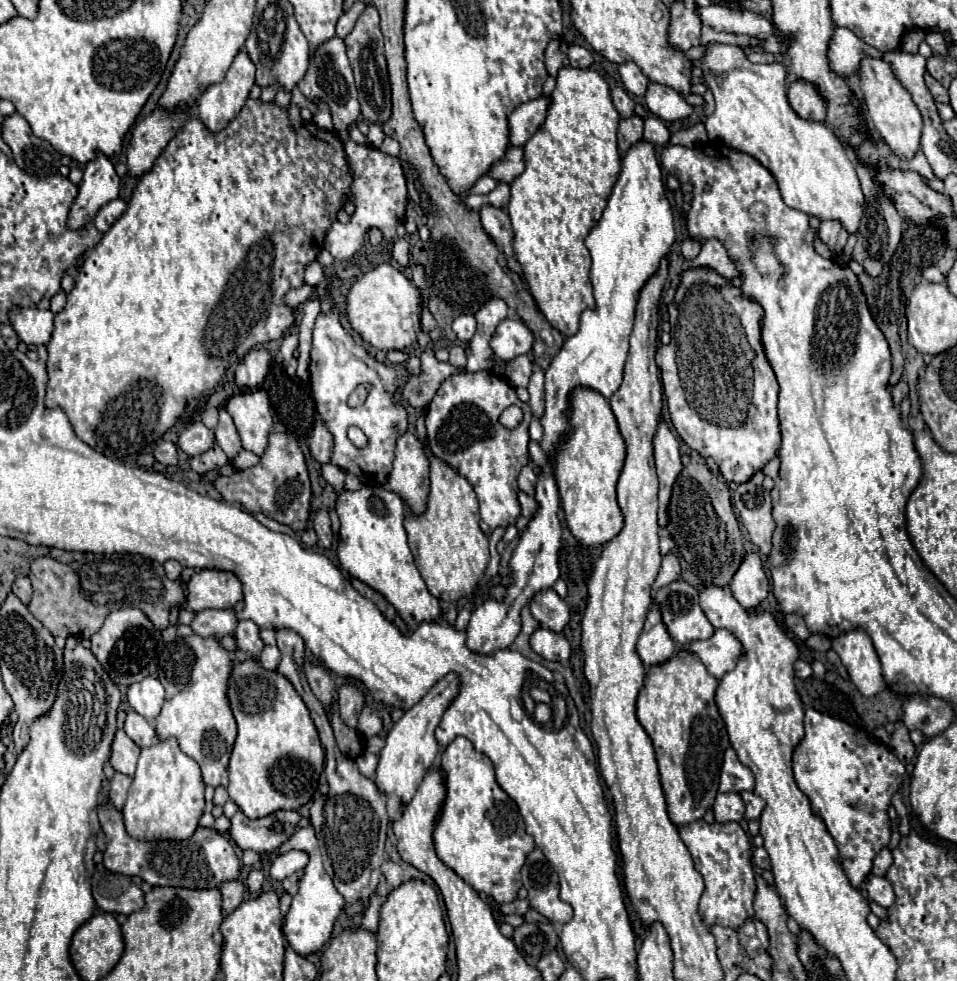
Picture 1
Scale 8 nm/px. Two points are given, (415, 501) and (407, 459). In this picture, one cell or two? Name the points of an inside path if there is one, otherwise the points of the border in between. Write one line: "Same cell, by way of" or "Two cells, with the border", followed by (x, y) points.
Same cell, by way of (412, 493), (419, 467)

